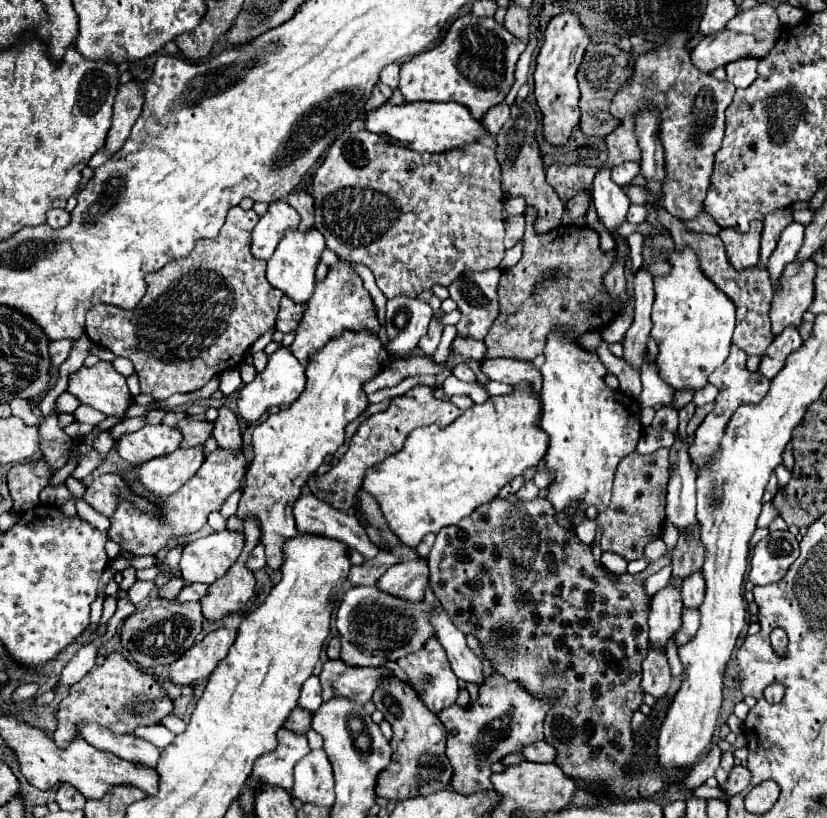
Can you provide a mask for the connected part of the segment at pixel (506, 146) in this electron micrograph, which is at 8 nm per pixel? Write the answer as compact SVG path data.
M517 101L511 107L511 117L501 127L497 139L497 161L501 163L501 189L505 199L509 197L523 197L527 207L533 207L537 211L535 219L535 233L549 233L551 229L561 225L563 215L563 201L553 191L553 187L545 181L545 169L541 163L541 157L527 157L521 159L521 155L539 155L539 145L535 141L535 129L537 129L537 113L527 101Z

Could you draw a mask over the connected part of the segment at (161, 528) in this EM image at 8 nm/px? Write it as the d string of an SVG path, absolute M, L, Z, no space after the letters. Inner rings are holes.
M217 447L215 451L211 451L205 457L205 463L197 471L197 475L193 479L189 479L181 487L181 491L177 491L173 495L165 495L165 497L149 493L149 501L153 501L157 505L155 515L143 513L133 503L119 499L115 513L109 517L111 519L111 527L107 531L109 539L115 541L121 547L121 551L127 551L135 557L137 555L155 557L161 549L167 547L167 543L173 537L185 537L185 535L199 531L207 523L209 513L221 511L227 497L233 491L241 489L247 467L249 467L249 463L247 463L243 451L225 451L225 449Z

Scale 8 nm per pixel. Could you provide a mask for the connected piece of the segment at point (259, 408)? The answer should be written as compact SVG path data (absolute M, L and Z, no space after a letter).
M279 347L271 357L263 373L259 373L249 385L243 385L239 389L237 397L237 409L243 419L243 423L251 425L261 419L263 413L267 413L273 405L291 405L305 389L305 369L299 365L297 359L293 359L293 353L285 347Z

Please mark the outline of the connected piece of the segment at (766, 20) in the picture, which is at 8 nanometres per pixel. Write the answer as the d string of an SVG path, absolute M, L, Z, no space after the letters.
M757 3L755 7L751 9L745 9L745 11L739 11L727 25L723 31L719 33L713 33L713 35L707 35L703 37L691 51L691 61L697 69L701 71L715 71L717 67L723 67L731 61L737 61L737 59L743 59L743 57L749 57L753 55L755 59L763 59L771 49L773 45L777 43L779 39L779 33L781 33L781 23L777 19L777 13L775 13L775 7L771 7L769 3Z

